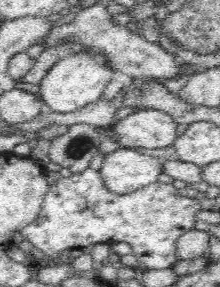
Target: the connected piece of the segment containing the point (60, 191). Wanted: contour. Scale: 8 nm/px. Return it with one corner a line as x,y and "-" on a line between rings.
88,168
85,172
73,174
70,178
61,178
49,186
43,200
38,218
21,230
23,240
32,242
35,248
42,250
45,259
61,260
64,252
74,248
83,248
90,244
127,242
131,245
131,254
136,256
141,269
165,269
178,261
176,258
176,239
194,229
196,212
200,210
200,199
188,198
178,194
178,188
172,184
154,182
138,192
118,194
110,191
98,170

